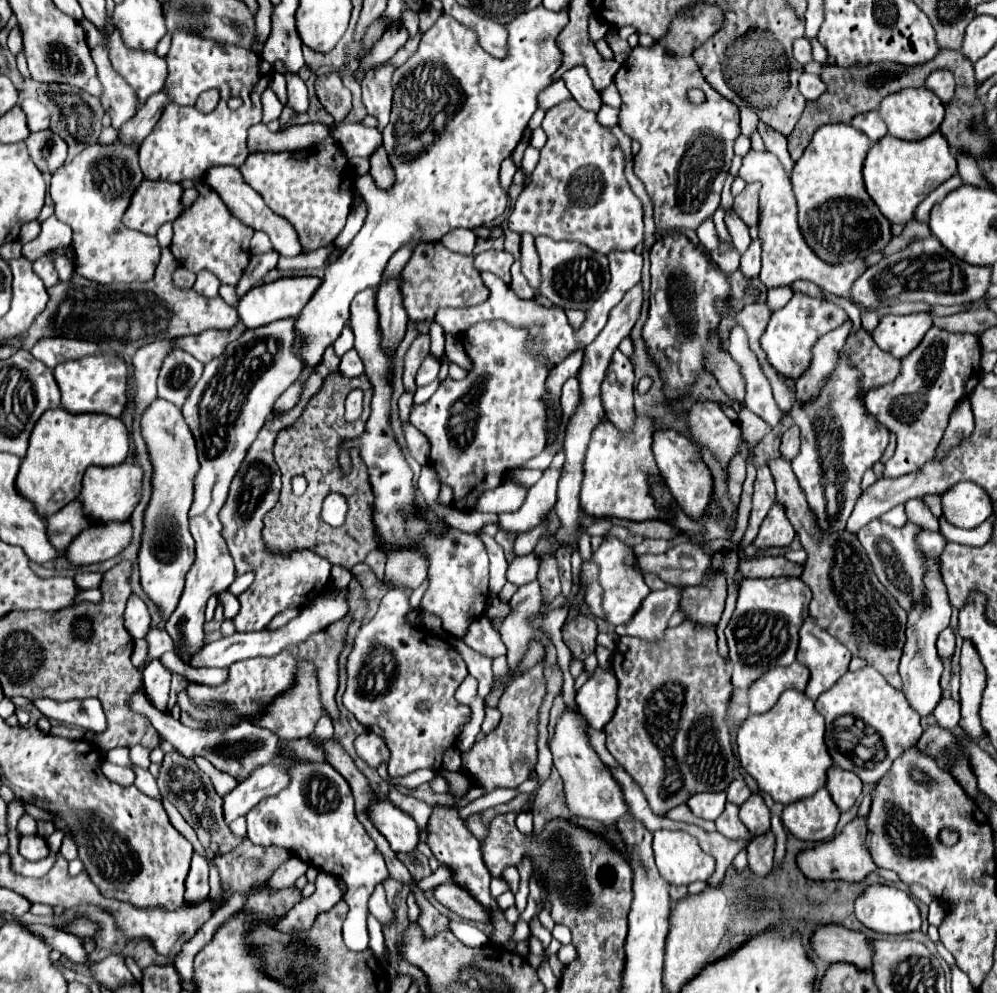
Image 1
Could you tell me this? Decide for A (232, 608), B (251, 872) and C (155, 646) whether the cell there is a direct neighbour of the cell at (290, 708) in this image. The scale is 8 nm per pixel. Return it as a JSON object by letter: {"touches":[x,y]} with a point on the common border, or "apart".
{"A":"apart","B":"apart","C":"apart"}

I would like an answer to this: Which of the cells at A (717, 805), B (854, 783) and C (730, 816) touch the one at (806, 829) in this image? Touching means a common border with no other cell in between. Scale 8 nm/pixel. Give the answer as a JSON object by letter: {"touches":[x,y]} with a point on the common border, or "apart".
{"A":"apart","B":{"touches":[832,799]},"C":"apart"}

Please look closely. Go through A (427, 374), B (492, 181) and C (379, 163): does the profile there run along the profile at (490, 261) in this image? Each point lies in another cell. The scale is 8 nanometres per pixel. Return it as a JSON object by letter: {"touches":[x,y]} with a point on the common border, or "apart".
{"A":"apart","B":"apart","C":"apart"}

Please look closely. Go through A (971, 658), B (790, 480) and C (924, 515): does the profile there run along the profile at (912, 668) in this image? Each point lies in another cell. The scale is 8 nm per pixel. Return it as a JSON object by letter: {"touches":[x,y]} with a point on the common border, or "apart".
{"A":"apart","B":{"touches":[901,651]},"C":{"touches":[930,529]}}

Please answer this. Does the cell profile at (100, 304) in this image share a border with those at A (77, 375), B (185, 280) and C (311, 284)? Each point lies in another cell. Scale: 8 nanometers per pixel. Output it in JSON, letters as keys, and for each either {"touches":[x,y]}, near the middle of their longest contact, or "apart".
{"A":{"touches":[116,355]},"B":{"touches":[174,284]},"C":{"touches":[238,313]}}

